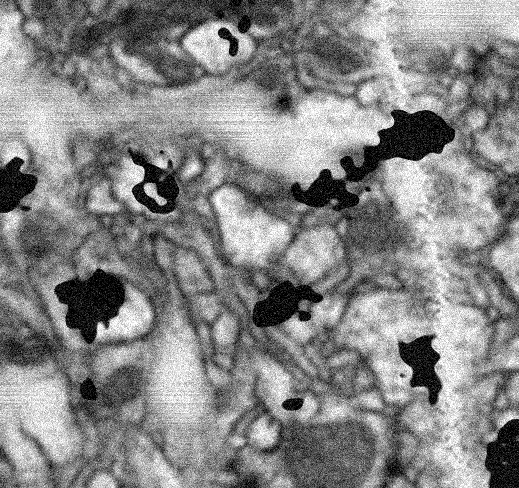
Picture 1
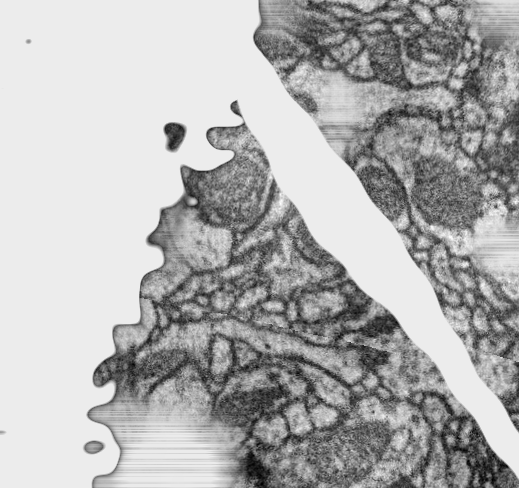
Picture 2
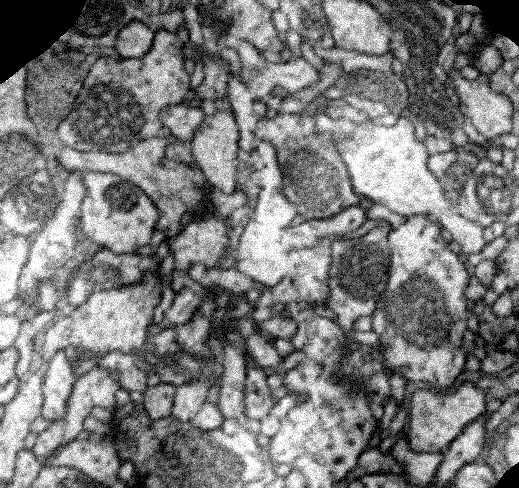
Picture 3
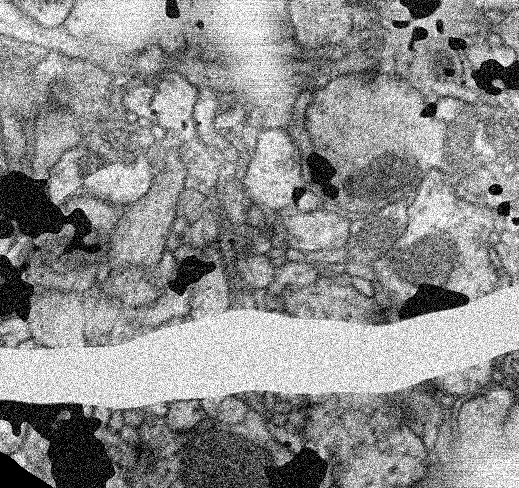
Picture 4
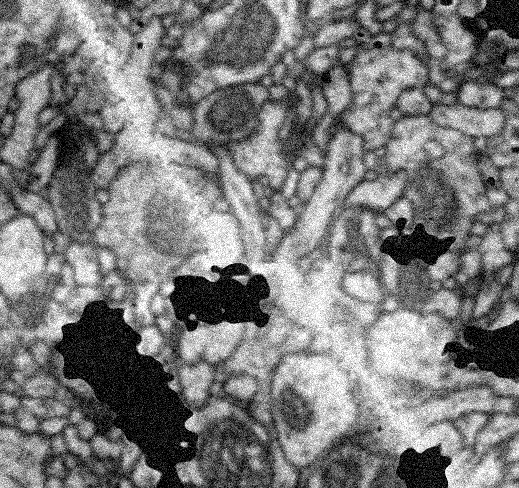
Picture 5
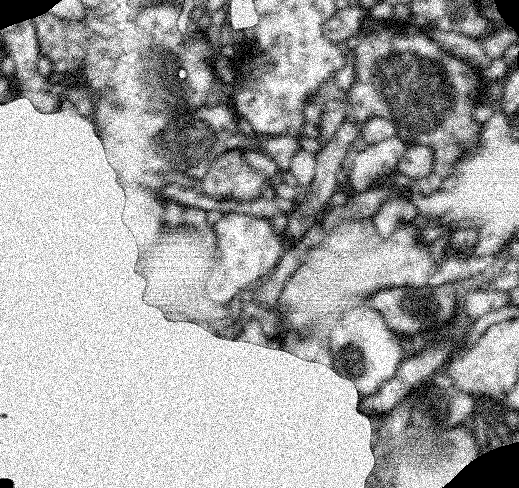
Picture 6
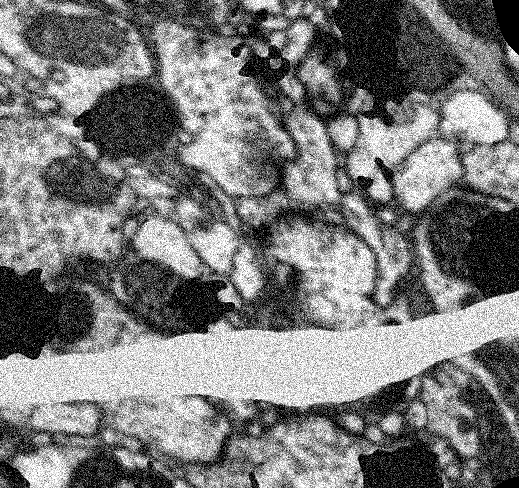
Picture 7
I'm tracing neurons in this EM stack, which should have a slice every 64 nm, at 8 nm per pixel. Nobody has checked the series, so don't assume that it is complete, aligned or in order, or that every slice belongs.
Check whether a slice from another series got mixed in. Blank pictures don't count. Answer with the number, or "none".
7

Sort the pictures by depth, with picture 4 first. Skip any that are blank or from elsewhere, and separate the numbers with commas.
4, 1, 6, 3, 2, 5

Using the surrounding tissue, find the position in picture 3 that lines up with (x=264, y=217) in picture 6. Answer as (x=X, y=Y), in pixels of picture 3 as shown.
(x=266, y=283)

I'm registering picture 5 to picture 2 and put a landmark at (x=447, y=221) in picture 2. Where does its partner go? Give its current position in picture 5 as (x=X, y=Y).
(x=265, y=46)

